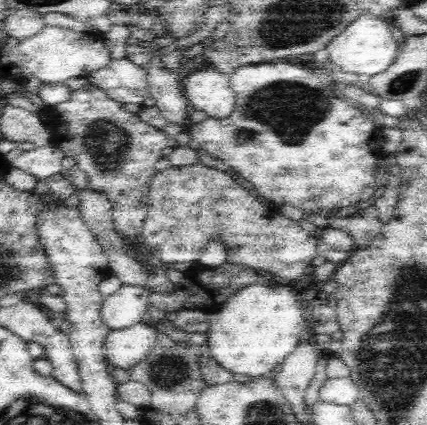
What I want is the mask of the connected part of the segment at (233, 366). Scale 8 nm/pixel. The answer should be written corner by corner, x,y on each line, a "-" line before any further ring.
273,281
250,284
210,312
206,331
209,352
215,362
230,372
244,376
262,376
278,369
281,362
299,345
308,307
296,290

